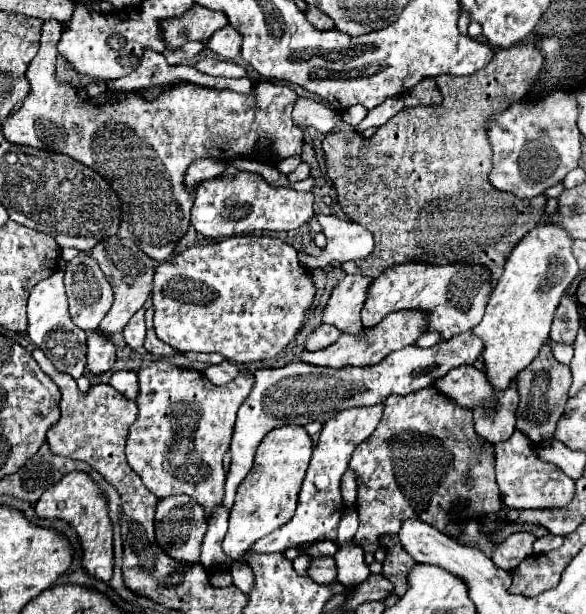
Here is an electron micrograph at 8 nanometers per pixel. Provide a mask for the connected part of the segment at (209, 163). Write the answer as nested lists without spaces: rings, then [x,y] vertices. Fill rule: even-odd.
[[[202,157],[202,159],[192,161],[188,171],[184,173],[184,187],[186,187],[186,191],[192,191],[198,183],[202,183],[206,179],[220,177],[226,167],[228,167],[226,161],[218,161],[218,159],[210,159],[210,157]]]

